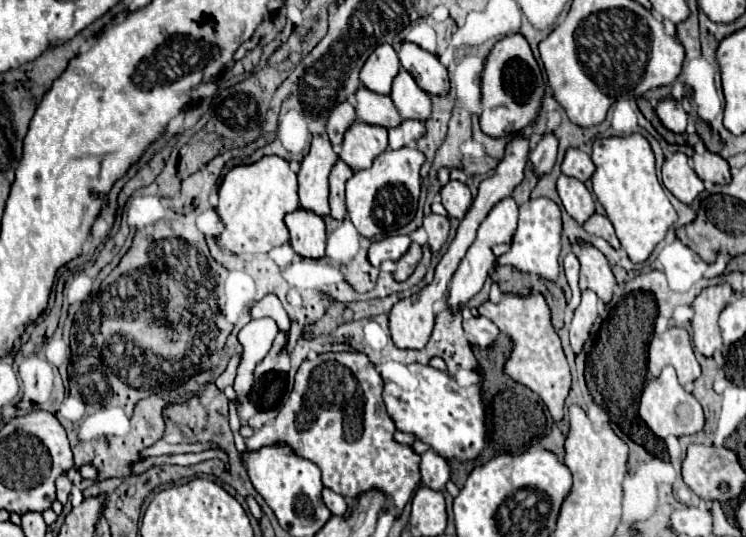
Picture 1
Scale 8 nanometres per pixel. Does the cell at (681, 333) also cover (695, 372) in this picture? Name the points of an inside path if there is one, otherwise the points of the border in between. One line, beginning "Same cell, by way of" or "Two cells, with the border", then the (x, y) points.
Same cell, by way of (686, 353)

